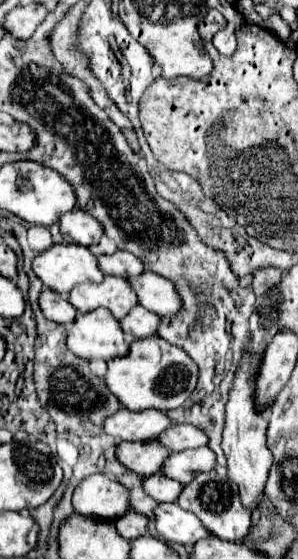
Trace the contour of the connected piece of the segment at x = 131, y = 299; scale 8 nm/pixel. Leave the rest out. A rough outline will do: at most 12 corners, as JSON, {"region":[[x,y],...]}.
{"region":[[124,277],[80,283],[68,301],[82,313],[106,307],[122,319],[138,305]]}

